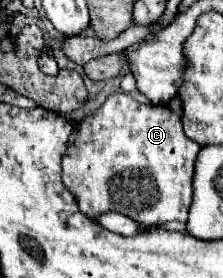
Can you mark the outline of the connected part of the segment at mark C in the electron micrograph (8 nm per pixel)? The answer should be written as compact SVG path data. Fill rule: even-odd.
M112 93L96 111L88 113L70 135L70 147L62 159L62 183L74 195L80 211L98 219L102 213L120 211L136 219L144 227L154 227L166 221L186 221L192 203L192 175L196 155L202 145L184 137L180 115L168 107L150 107L132 99L128 93ZM140 193L146 199L130 199L128 195Z

